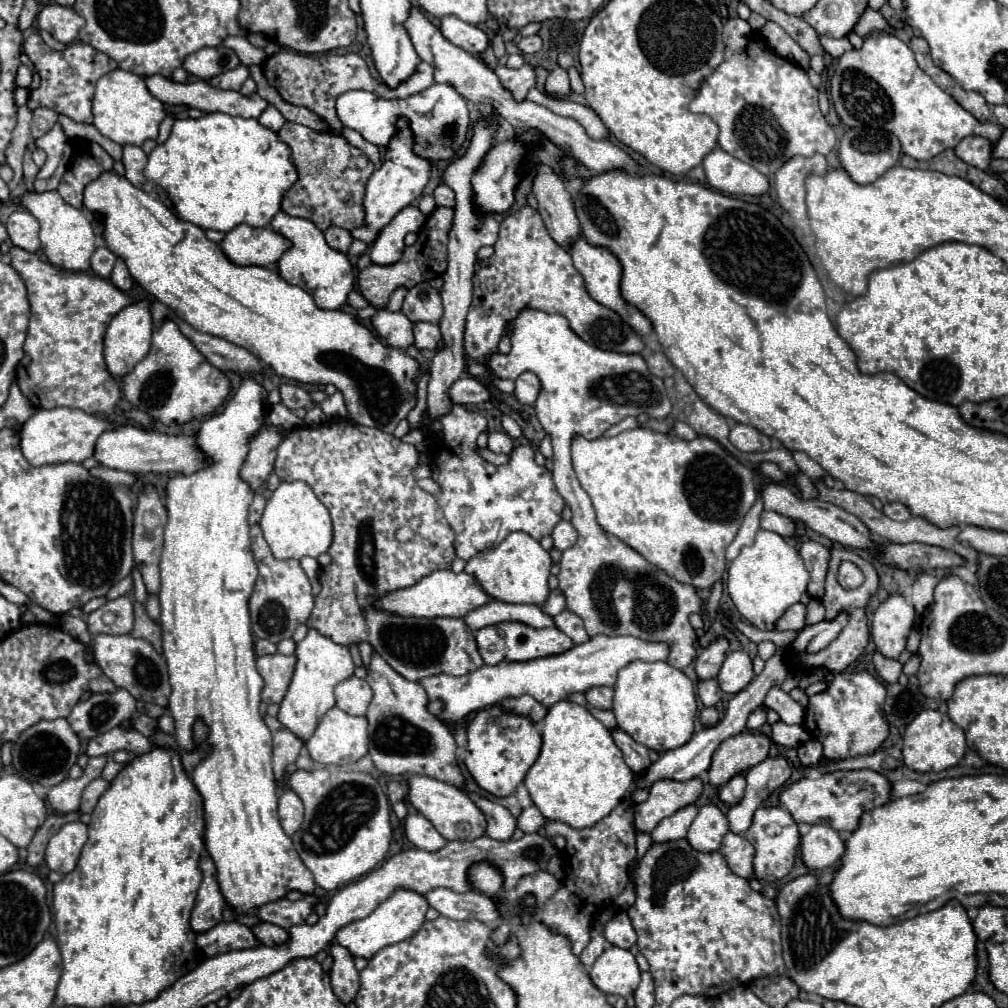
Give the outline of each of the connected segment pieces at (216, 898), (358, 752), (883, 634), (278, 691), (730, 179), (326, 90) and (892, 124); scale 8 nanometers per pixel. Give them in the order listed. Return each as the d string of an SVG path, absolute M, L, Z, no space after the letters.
M210 856L200 858L200 870L202 870L202 884L198 888L198 898L196 906L192 910L192 930L194 932L204 932L216 926L216 922L222 920L222 910L224 910L224 896L220 892L218 880L216 880L216 866Z
M338 706L330 708L320 720L316 732L306 742L306 748L318 764L352 764L368 754L368 720L366 716L350 716Z
M890 594L874 612L872 640L886 658L898 658L914 624L914 608L902 594Z
M284 654L260 656L256 660L256 668L264 678L262 700L266 704L282 702L294 674L294 666L296 666L296 656L284 656Z
M720 148L706 154L702 168L708 184L722 194L760 196L768 190L768 178L764 174Z
M282 48L280 52L276 52L274 56L270 56L264 64L264 74L266 80L278 88L280 96L296 106L306 106L308 110L312 110L314 114L318 114L320 118L324 118L332 130L332 134L340 134L342 130L342 122L336 116L336 108L334 102L342 92L348 90L368 90L380 98L408 98L412 94L418 94L422 90L426 90L428 86L434 84L434 68L426 62L420 62L416 74L412 74L412 78L408 78L408 82L402 82L396 90L390 90L388 86L384 86L384 82L378 82L372 78L368 64L354 52L350 54L300 54L288 48Z
M890 32L866 36L862 48L852 48L834 62L830 94L842 124L894 132L900 138L902 152L916 160L930 160L972 134L992 138L992 142L1000 140L1002 134L1000 126L978 122L950 94L936 86L934 80L918 68L910 46Z

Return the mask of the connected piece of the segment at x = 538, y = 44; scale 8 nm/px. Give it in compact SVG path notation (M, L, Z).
M528 36L518 42L518 48L522 54L534 54L542 48L542 40L540 40L540 36Z

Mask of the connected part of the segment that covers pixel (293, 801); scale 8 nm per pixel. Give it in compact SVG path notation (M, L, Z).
M286 790L280 800L278 800L278 814L280 814L280 824L284 828L284 832L288 836L292 836L302 820L304 820L304 806L302 806L302 800L296 796L294 790Z

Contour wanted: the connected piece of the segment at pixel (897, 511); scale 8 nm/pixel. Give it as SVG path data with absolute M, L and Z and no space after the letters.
M898 502L886 504L886 506L882 508L882 512L884 512L890 520L900 520L900 522L904 522L904 520L908 520L908 518L912 516L910 510L908 510L904 504L898 504Z

